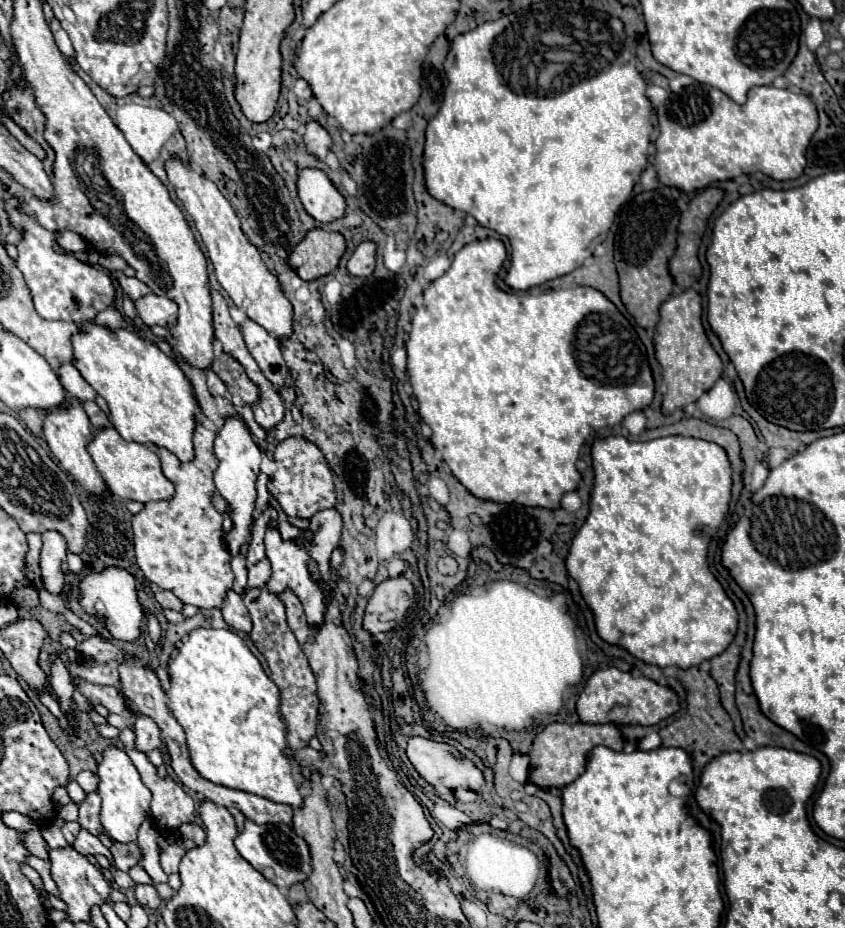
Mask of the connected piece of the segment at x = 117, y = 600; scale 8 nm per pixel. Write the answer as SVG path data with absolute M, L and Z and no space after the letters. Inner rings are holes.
M108 567L102 573L90 571L86 577L82 577L80 583L80 591L88 597L88 609L94 609L94 612L86 612L101 618L108 631L112 635L116 635L116 639L124 639L124 641L132 641L141 634L141 625L145 621L144 608L140 607L138 597L136 597L136 585L134 585L134 577L124 571L124 569L116 569L116 567ZM92 575L92 581L90 581ZM92 583L92 585L90 585ZM90 591L90 593L88 593Z

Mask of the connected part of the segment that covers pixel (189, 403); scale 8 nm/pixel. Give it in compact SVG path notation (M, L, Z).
M82 321L78 325L78 333L72 335L72 347L72 365L106 399L110 421L122 439L166 447L180 461L192 459L192 431L198 405L188 377L176 361L128 327L110 329L96 321Z

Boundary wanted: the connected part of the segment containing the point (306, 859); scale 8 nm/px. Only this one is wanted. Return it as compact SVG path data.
M246 821L244 831L234 837L234 845L238 853L268 881L276 887L290 887L294 883L302 883L310 875L310 853L308 845L302 837L298 837L290 825L256 825Z

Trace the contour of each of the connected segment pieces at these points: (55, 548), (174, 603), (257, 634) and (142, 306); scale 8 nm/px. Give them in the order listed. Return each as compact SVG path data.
M56 531L42 533L40 549L40 579L48 593L60 595L66 577L66 547L64 537Z
M150 583L150 591L154 593L156 601L164 607L164 609L174 609L174 611L180 611L182 609L182 603L166 589L160 589L156 583Z
M266 587L248 589L244 595L244 605L252 617L254 629L250 639L258 647L258 651L266 657L270 679L280 689L280 715L286 721L286 741L292 749L302 749L316 735L316 719L318 719L318 695L316 695L316 679L302 653L296 637L292 635L286 623L284 603L276 593L270 593Z
M144 295L138 301L134 301L138 317L144 321L144 325L168 325L176 321L176 303L170 299L158 297L158 295Z

